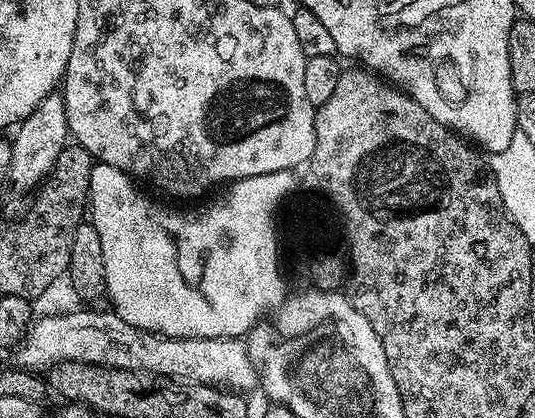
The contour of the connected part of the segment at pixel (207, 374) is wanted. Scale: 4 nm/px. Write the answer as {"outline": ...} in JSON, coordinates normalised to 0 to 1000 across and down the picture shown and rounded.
{"outline":[[[153,737],[133,751],[93,751],[58,768],[49,806],[34,821],[32,873],[58,890],[86,890],[108,864],[150,864],[161,873],[200,876],[206,883],[262,885],[335,914],[393,921],[426,935],[462,938],[484,921],[486,907],[458,816],[443,809],[316,809],[264,789],[224,756],[183,737]]]}

